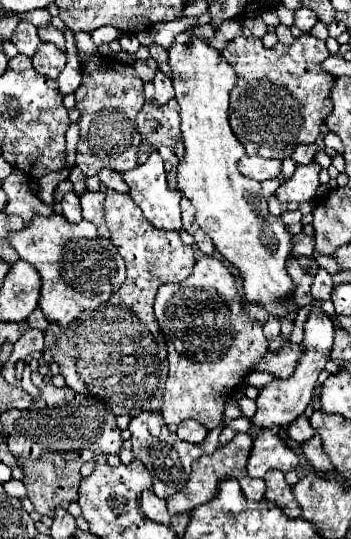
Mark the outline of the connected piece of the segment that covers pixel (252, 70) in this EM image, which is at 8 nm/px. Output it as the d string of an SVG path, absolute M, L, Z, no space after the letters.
M303 33L293 45L285 47L277 43L275 47L263 47L257 37L237 37L225 49L223 57L237 71L237 85L231 93L229 121L237 139L247 149L247 155L259 155L269 159L285 159L299 143L315 143L319 137L319 127L329 115L329 89L333 87L333 75L321 69L321 61L329 57L325 41Z

